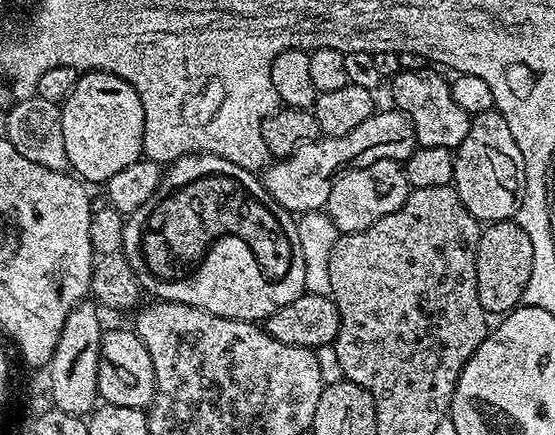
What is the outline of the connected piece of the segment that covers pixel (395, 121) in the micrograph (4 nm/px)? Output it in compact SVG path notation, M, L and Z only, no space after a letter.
M393 107L376 111L360 127L348 131L348 135L322 137L317 141L306 141L294 153L279 157L264 170L266 190L291 215L301 215L325 210L330 182L344 169L368 167L380 159L392 159L404 163L419 148L412 123L403 113Z

